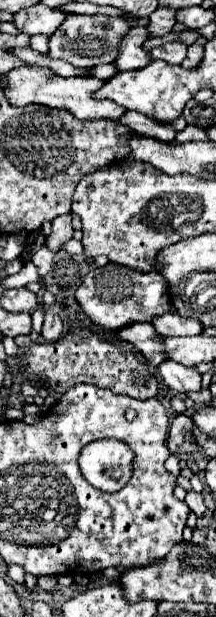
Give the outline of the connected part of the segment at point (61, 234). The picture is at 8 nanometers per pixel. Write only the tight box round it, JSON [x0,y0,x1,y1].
[46,213,72,251]

